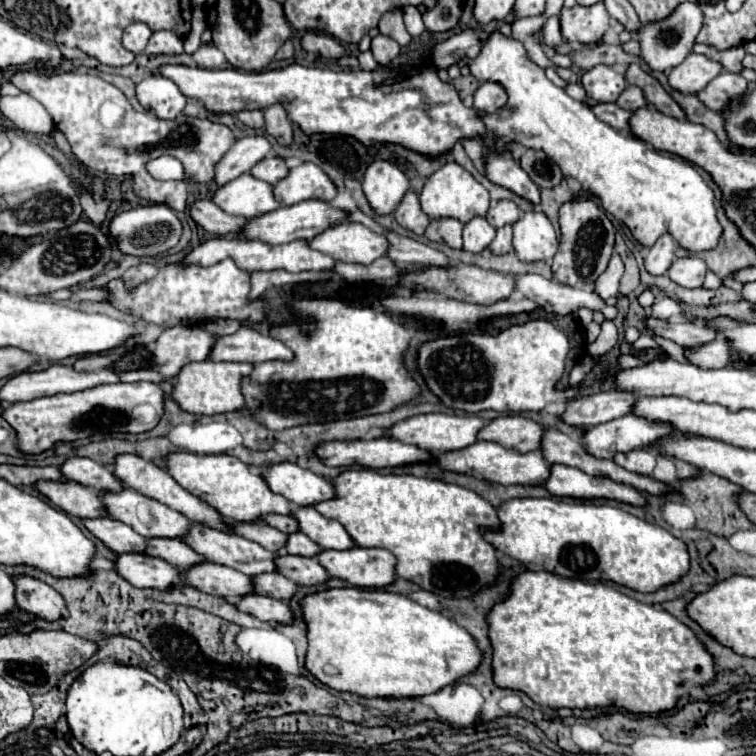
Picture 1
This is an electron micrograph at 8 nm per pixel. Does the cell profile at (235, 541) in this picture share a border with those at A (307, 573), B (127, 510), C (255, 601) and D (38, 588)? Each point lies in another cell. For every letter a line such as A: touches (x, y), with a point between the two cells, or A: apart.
A: touches (276, 561)
B: touches (188, 531)
C: apart
D: apart

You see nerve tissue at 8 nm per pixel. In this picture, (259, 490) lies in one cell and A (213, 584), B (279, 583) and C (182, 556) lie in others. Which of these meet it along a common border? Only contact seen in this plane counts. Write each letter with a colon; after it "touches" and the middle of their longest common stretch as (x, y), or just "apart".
A: apart
B: apart
C: apart

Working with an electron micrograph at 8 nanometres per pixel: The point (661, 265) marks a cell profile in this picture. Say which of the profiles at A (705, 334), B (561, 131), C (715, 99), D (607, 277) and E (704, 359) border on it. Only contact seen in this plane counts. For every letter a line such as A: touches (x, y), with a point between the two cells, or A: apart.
A: apart
B: touches (660, 237)
C: apart
D: apart
E: apart

